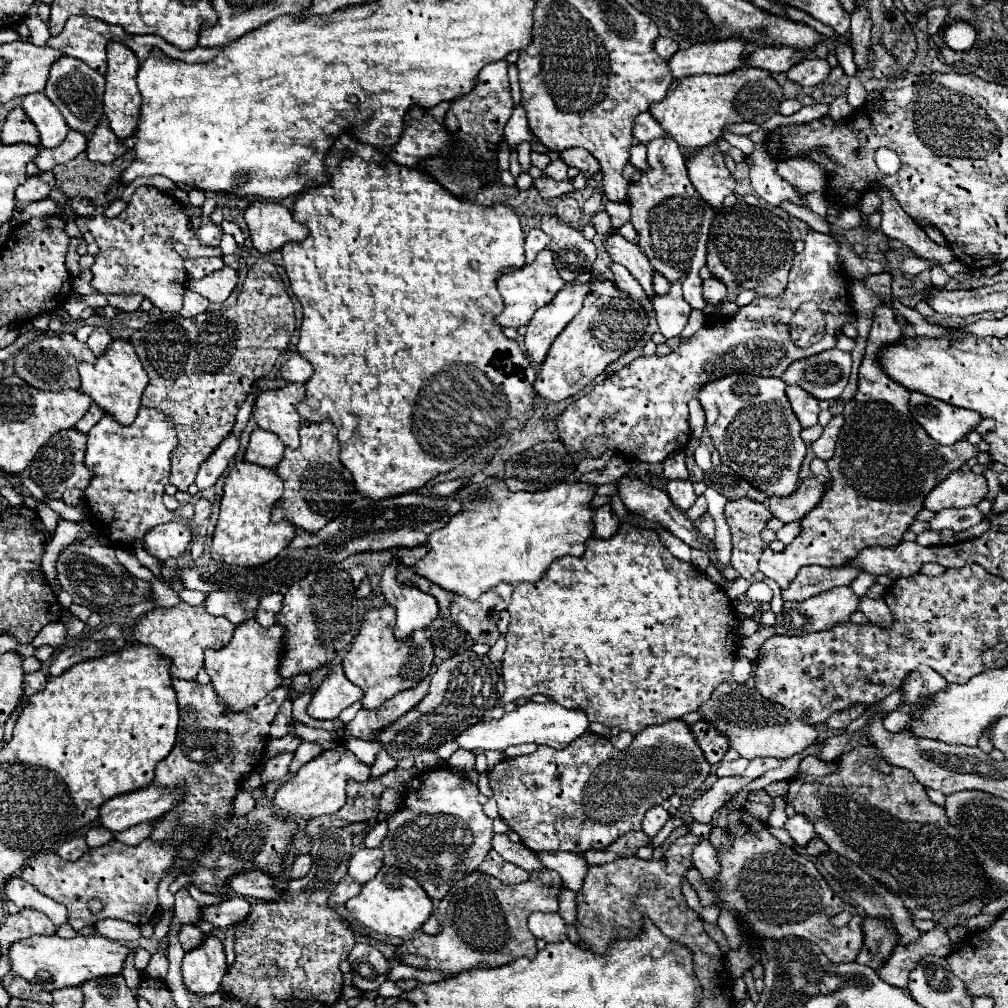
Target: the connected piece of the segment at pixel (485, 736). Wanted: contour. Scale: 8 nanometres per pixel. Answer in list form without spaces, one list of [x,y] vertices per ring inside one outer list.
[[[528,701],[526,705],[514,709],[512,713],[506,713],[500,721],[480,721],[472,727],[468,727],[456,741],[460,743],[462,749],[500,749],[504,751],[508,745],[522,745],[522,743],[536,743],[536,745],[548,745],[552,749],[564,749],[570,745],[574,739],[584,735],[590,727],[588,717],[580,709],[566,709],[560,703],[546,701],[546,703],[532,703]]]

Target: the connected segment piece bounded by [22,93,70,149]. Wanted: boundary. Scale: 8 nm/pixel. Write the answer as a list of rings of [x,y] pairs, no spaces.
[[[32,93],[24,97],[22,109],[40,131],[42,147],[54,149],[66,139],[70,127],[64,123],[64,117],[60,115],[60,111],[56,111],[56,105],[44,93]]]

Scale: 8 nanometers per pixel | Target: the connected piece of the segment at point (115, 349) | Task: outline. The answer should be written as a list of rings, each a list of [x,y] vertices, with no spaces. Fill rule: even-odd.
[[[116,339],[112,341],[112,345],[106,349],[106,353],[102,357],[98,357],[98,361],[94,365],[88,363],[80,363],[78,365],[80,371],[80,389],[90,395],[90,399],[104,409],[104,413],[112,415],[120,425],[130,425],[140,409],[140,397],[148,385],[148,375],[138,359],[138,355],[134,353],[134,347],[130,345],[130,341],[122,341]]]

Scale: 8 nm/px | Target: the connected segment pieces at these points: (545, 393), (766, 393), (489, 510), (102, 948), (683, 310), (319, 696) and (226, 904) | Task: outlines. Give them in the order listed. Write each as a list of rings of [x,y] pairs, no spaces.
[[[592,279],[592,291],[586,295],[580,313],[552,343],[548,359],[540,365],[534,391],[548,401],[564,401],[590,385],[612,361],[630,351],[644,335],[648,325],[646,311],[610,281]]]
[[[734,373],[706,383],[698,393],[706,411],[706,429],[722,463],[768,497],[788,497],[796,491],[798,471],[806,457],[806,443],[800,437],[802,427],[784,389],[786,383],[778,377]]]
[[[476,475],[472,479],[472,485],[464,487],[458,493],[458,499],[462,501],[464,509],[462,513],[454,515],[450,523],[434,531],[428,539],[428,555],[420,559],[414,567],[414,571],[420,577],[430,579],[432,583],[440,585],[446,591],[452,591],[456,595],[466,595],[468,599],[478,599],[484,591],[496,587],[498,583],[536,583],[544,577],[550,563],[564,555],[582,557],[584,545],[588,537],[592,537],[594,529],[594,507],[592,497],[596,495],[596,487],[590,483],[558,483],[556,487],[550,487],[548,491],[536,491],[536,493],[510,493],[506,491],[506,485],[498,477],[486,477]]]
[[[94,933],[90,937],[76,935],[74,939],[62,939],[58,935],[34,935],[24,941],[14,943],[8,957],[12,963],[12,971],[26,981],[42,985],[46,991],[62,989],[62,987],[74,987],[82,985],[84,981],[106,977],[106,975],[120,975],[124,969],[124,961],[128,957],[130,949],[120,945],[118,941],[106,939],[100,933]]]
[[[682,279],[670,283],[670,289],[666,295],[654,295],[650,301],[654,305],[654,313],[656,313],[656,321],[660,327],[660,333],[670,339],[670,337],[678,337],[682,333],[682,329],[688,323],[688,315],[692,311],[692,307],[688,303],[682,303]]]
[[[332,665],[322,685],[314,691],[308,715],[314,719],[336,719],[346,707],[362,699],[360,687],[350,683],[340,665]]]
[[[234,895],[230,897],[228,901],[222,901],[218,905],[212,905],[212,907],[206,907],[206,921],[214,923],[216,929],[220,931],[226,931],[228,925],[232,923],[240,923],[248,917],[248,911],[250,911],[250,903],[248,899],[240,897],[240,895]]]

